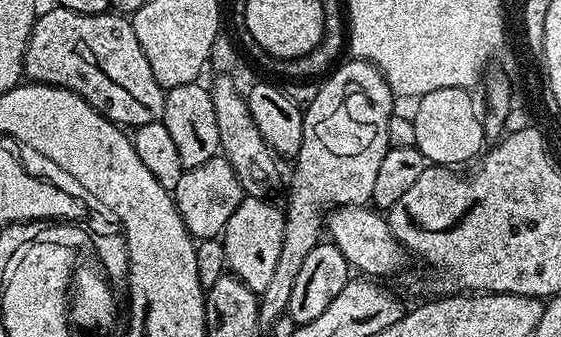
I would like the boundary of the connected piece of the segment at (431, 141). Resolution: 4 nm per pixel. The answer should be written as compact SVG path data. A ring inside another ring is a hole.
M466 88L430 90L430 94L415 101L416 113L410 119L414 126L416 147L432 166L460 166L467 160L475 161L485 151L486 139L483 132L481 113L476 112L472 101L473 93Z

